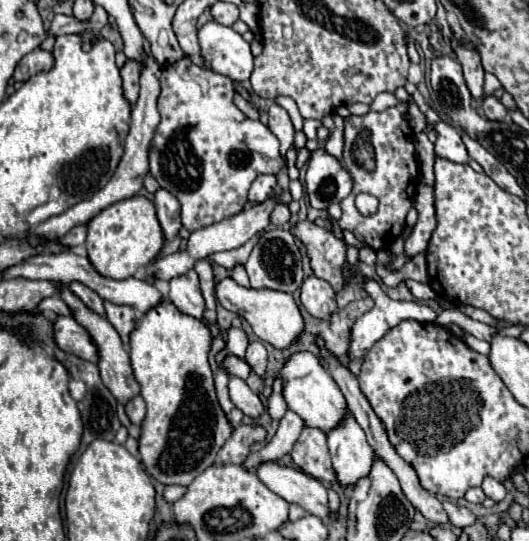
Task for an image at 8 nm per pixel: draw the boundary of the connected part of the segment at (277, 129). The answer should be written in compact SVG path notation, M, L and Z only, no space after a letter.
M278 104L270 106L270 110L268 110L268 128L280 140L280 156L286 158L286 152L294 140L294 128L292 128L288 112L284 108L280 108Z

